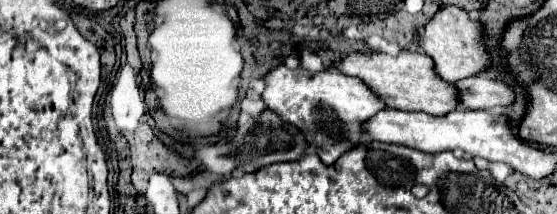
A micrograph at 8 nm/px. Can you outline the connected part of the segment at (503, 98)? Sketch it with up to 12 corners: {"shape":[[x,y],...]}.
{"shape":[[466,78],[464,108],[510,106],[516,90],[504,80]]}

